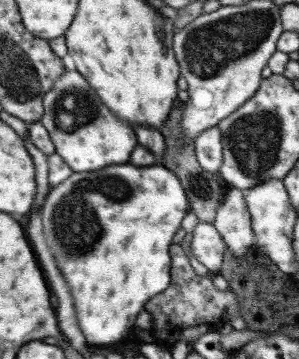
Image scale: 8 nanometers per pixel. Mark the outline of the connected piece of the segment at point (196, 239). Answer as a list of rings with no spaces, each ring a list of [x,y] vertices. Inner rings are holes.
[[[197,222],[192,231],[190,244],[192,253],[211,274],[216,274],[222,264],[222,257],[226,249],[225,243],[212,223]]]

